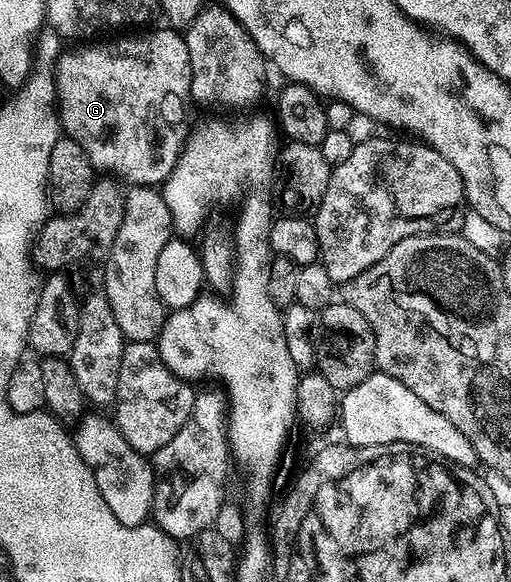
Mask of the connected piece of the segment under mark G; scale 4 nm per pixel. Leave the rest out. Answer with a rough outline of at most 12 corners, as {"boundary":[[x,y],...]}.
{"boundary":[[176,27],[62,51],[62,133],[161,186],[191,124]]}

